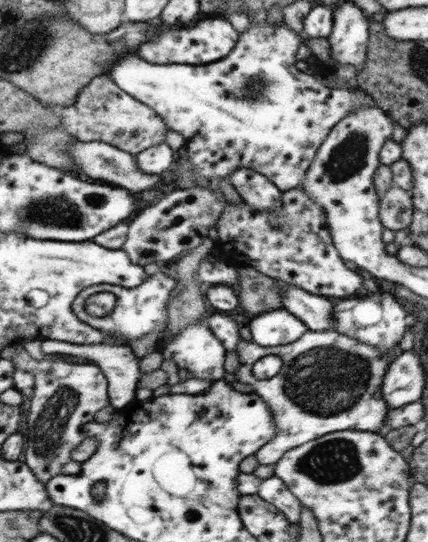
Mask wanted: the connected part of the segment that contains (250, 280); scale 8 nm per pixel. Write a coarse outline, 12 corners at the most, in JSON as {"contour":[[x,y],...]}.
{"contour":[[237,267],[239,305],[253,314],[282,308],[275,279]]}

